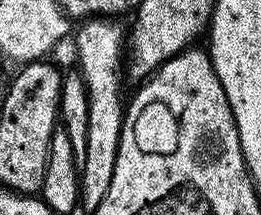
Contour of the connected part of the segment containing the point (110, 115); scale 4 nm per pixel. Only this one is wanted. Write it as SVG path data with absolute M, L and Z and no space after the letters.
M89 19L77 33L77 61L81 78L85 80L85 90L89 96L89 119L87 121L87 147L85 148L85 193L86 196L99 199L107 195L107 187L111 185L111 177L115 175L115 159L119 151L121 124L125 121L126 102L121 102L121 73L123 77L123 54L127 49L127 33L116 25L113 19Z

